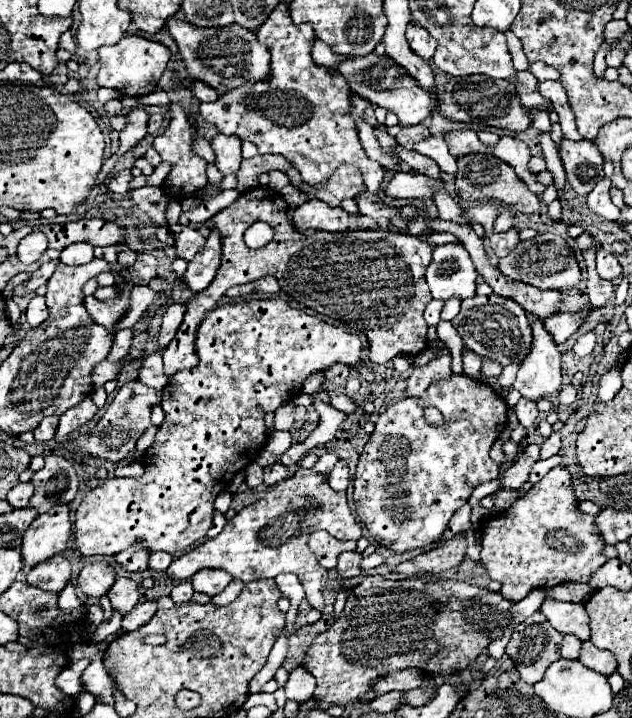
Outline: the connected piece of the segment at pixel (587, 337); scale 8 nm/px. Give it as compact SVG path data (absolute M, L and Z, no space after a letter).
M587 332L578 338L578 341L573 346L573 351L579 357L584 357L592 353L596 346L597 338L594 332Z

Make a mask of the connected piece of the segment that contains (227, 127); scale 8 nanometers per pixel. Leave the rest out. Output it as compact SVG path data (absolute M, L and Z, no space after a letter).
M279 4L271 12L271 16L265 20L265 24L257 30L257 40L271 50L271 78L267 82L257 82L257 84L247 82L245 86L229 90L217 102L203 102L199 114L207 122L213 122L221 130L221 134L229 134L229 136L237 136L241 140L253 142L261 154L269 152L269 154L285 156L301 172L303 182L311 184L311 186L325 184L341 164L357 166L363 172L363 179L369 191L357 199L359 212L363 216L371 216L371 218L381 218L381 216L393 218L397 214L395 212L397 206L385 204L377 194L379 182L385 176L385 170L381 168L381 164L369 160L365 156L365 150L363 150L359 136L357 136L355 120L349 116L351 114L351 100L349 100L351 90L349 90L347 80L339 74L331 74L323 66L317 66L311 58L311 46L315 40L313 28L311 26L295 26L289 16L287 4Z

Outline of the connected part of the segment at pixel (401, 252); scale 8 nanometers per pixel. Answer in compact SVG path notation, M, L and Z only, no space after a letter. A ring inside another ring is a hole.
M265 186L243 192L239 200L217 212L205 226L215 228L221 234L221 266L211 286L187 302L183 324L179 326L175 340L163 350L167 376L199 364L195 354L195 334L199 322L203 322L203 314L213 310L231 286L247 284L263 276L275 276L281 290L305 308L313 308L323 316L363 332L369 340L369 360L375 364L385 364L397 354L415 356L427 348L423 310L431 302L425 282L425 270L431 262L431 246L425 240L405 232L385 230L345 230L339 234L297 232L287 218L287 204L281 194ZM257 220L267 222L275 230L275 236L267 246L249 250L243 242L243 234Z

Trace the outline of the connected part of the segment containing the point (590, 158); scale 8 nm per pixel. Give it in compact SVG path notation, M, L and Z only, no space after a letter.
M563 140L559 156L567 172L567 184L581 196L587 196L603 178L603 156L591 140Z

